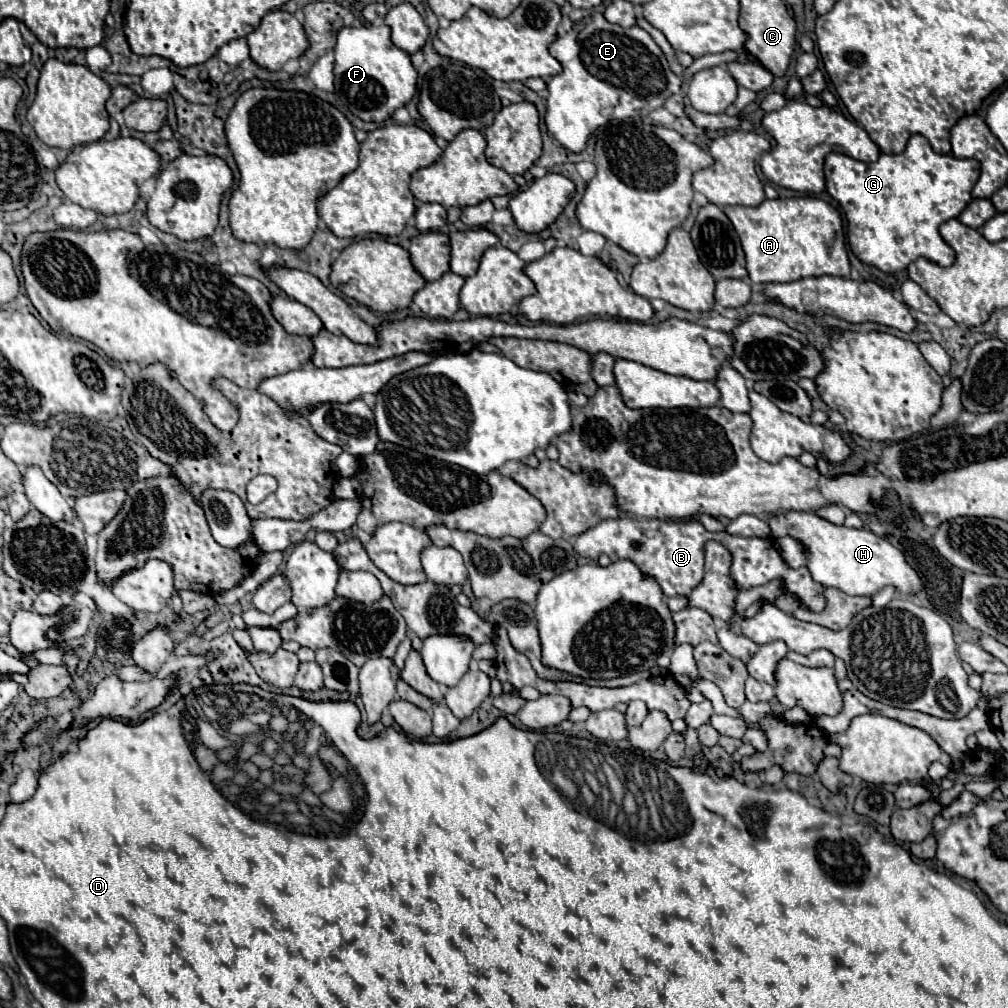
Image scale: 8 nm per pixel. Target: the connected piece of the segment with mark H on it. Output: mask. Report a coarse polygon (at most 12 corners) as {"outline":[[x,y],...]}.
{"outline":[[813,512],[769,514],[809,554],[813,580],[849,596],[923,588],[905,554]]}

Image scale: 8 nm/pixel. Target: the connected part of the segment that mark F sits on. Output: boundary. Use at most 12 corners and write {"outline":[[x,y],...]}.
{"outline":[[389,26],[341,28],[335,88],[365,122],[417,92]]}

